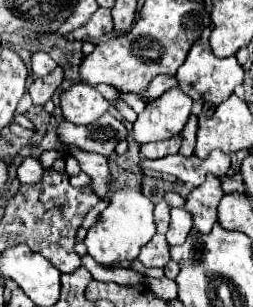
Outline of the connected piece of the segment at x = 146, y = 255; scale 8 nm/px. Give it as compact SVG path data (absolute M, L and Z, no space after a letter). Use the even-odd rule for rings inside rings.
M155 234L145 248L141 248L139 260L145 268L163 268L169 262L169 244L163 234Z

